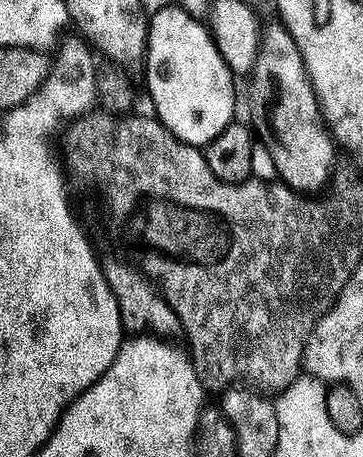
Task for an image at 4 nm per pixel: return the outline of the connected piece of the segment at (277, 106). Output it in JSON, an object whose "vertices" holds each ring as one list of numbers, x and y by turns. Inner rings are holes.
{"vertices":[[274,21,262,27,259,56,249,78,251,98,255,101,256,118,253,126,262,145,267,146,272,156,278,181,304,196,311,196,322,191,333,177,337,165,337,143,323,121,323,112,319,109,320,99,315,94,305,60,293,36,282,21]]}

